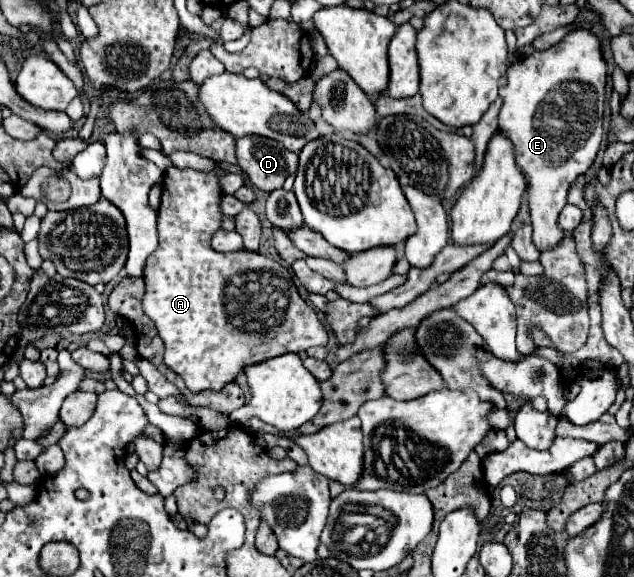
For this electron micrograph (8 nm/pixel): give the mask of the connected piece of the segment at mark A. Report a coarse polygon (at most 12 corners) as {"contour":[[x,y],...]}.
{"contour":[[164,173],[144,313],[194,393],[328,343],[284,265],[216,253],[216,173]]}

